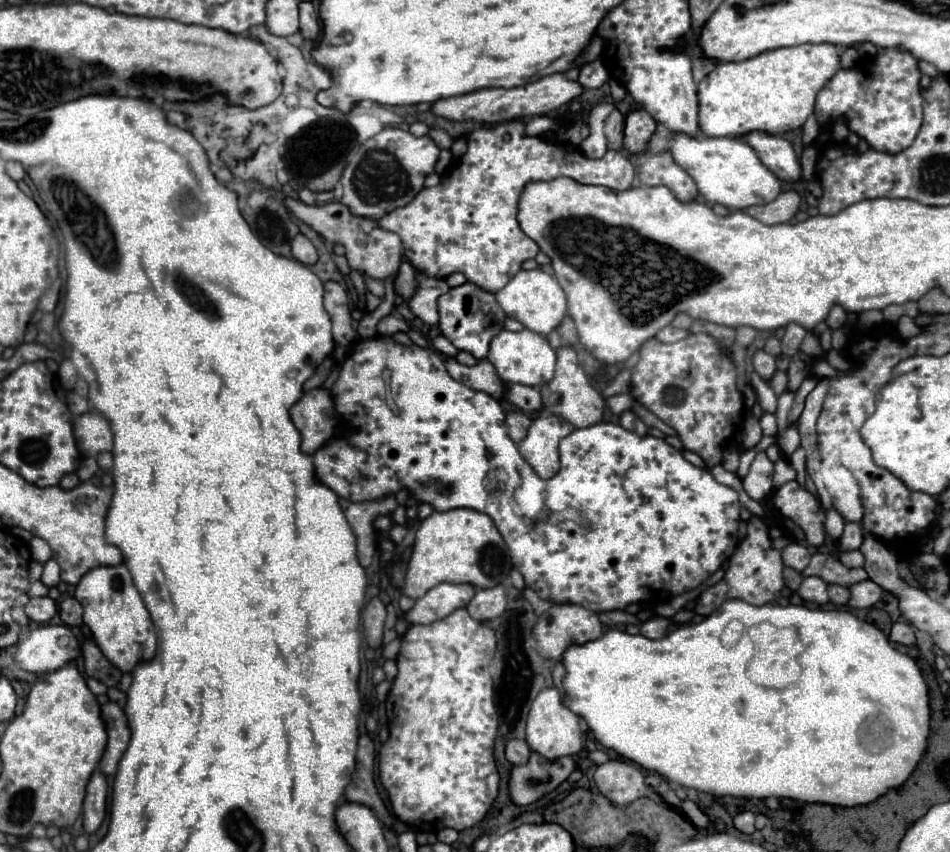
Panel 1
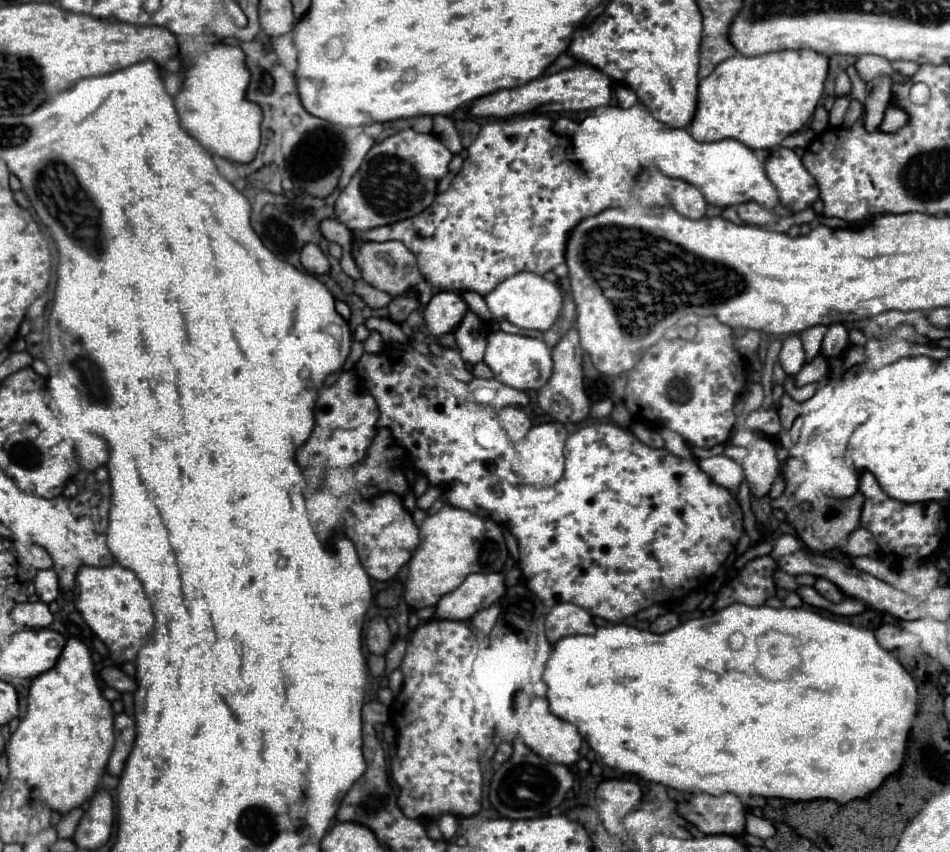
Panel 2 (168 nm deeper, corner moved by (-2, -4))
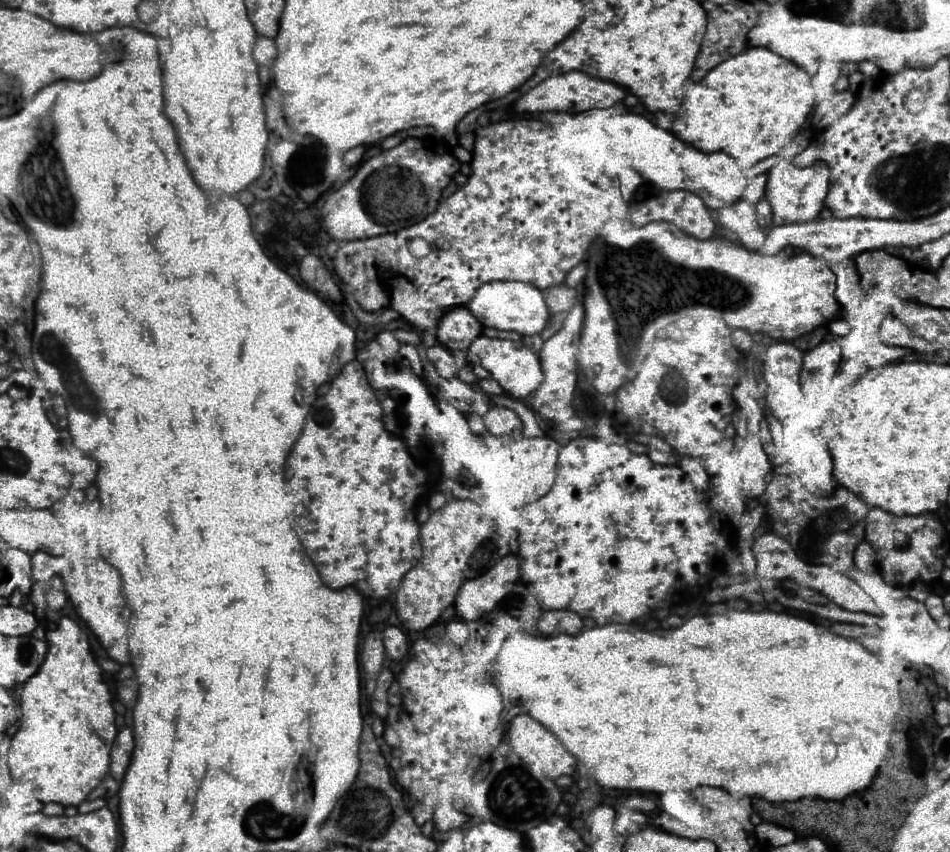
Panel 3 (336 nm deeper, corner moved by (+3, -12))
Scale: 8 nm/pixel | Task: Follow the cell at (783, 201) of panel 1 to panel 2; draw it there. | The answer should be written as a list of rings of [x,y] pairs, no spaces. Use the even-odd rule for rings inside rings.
[[[754,201],[740,203],[740,205],[736,207],[736,213],[738,213],[740,219],[742,219],[744,223],[748,223],[748,225],[758,225],[758,227],[762,227],[762,225],[774,223],[772,213],[766,211],[764,207],[760,207],[760,205],[754,203]]]

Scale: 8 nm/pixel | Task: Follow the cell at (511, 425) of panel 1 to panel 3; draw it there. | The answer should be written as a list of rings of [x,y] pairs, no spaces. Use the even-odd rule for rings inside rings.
[[[493,407],[485,417],[485,425],[487,425],[489,433],[495,437],[521,439],[521,421],[507,407]]]

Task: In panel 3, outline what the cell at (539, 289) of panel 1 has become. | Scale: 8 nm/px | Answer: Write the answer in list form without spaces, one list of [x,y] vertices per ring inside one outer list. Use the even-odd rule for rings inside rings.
[[[495,281],[483,285],[473,301],[469,303],[471,313],[481,321],[481,325],[501,329],[501,331],[515,331],[519,335],[537,335],[547,327],[549,321],[549,307],[545,303],[543,293],[525,281]]]

